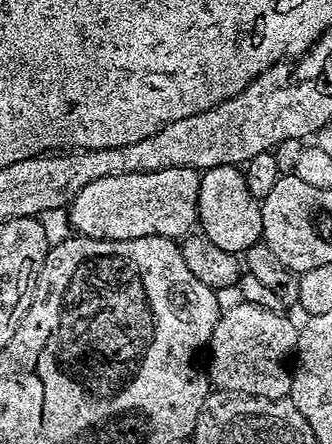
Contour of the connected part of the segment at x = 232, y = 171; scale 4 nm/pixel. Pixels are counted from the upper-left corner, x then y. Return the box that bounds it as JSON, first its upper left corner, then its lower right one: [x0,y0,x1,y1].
[197,164,263,254]

